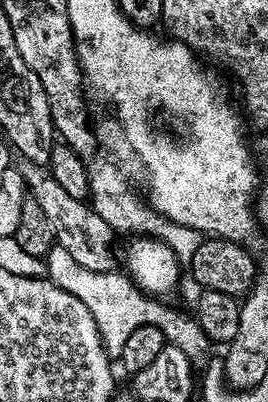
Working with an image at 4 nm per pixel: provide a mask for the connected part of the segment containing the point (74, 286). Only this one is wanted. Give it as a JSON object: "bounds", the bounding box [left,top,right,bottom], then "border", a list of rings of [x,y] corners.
{"bounds":[43,243,215,370],"border":[[[55,243],[53,248],[43,257],[48,279],[58,284],[67,294],[75,294],[87,310],[91,310],[91,318],[95,318],[95,326],[101,335],[101,344],[105,347],[110,357],[120,357],[127,338],[139,330],[139,326],[159,326],[163,330],[166,341],[172,347],[183,350],[187,354],[189,364],[195,370],[204,370],[215,358],[215,348],[203,334],[199,322],[192,315],[184,316],[175,308],[168,308],[168,303],[162,302],[158,297],[150,296],[141,291],[124,271],[96,272],[87,270],[87,266],[79,266],[61,244]]]}

